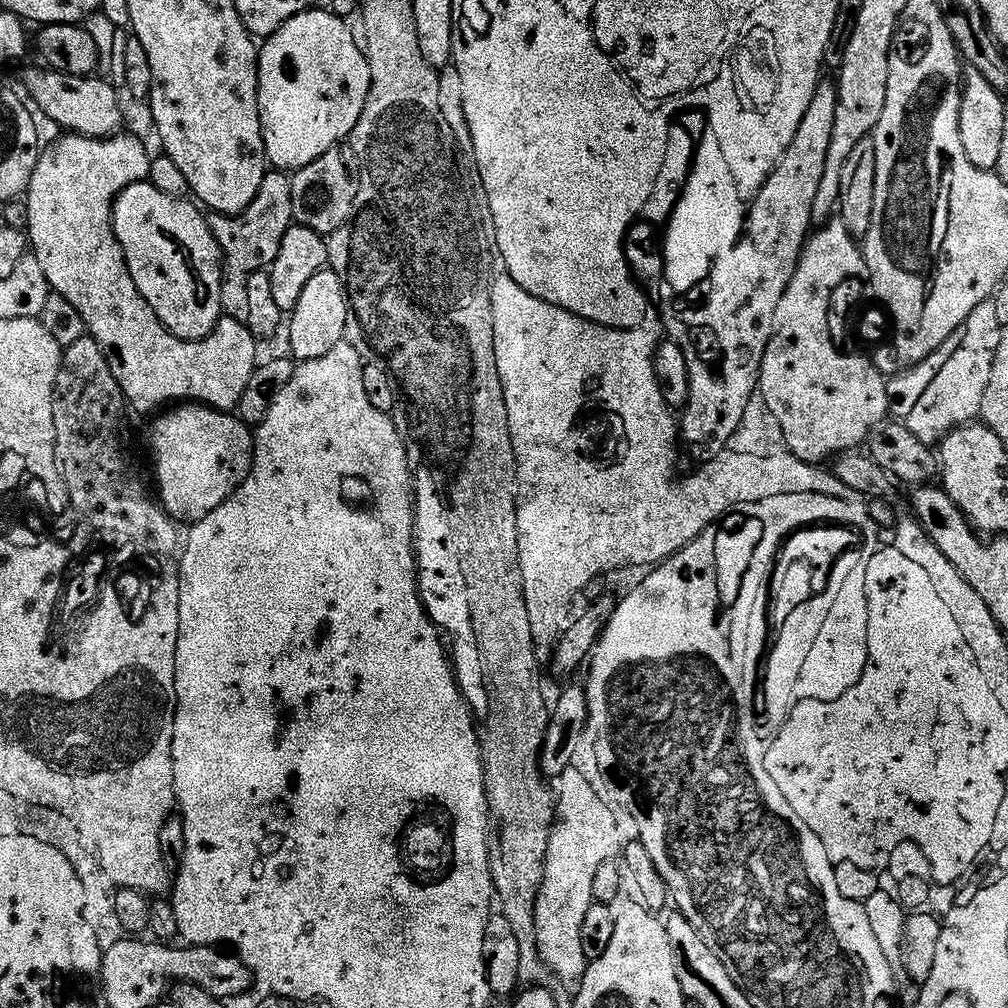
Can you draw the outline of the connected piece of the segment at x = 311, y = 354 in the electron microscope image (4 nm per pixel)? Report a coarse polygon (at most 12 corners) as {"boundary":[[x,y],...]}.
{"boundary":[[331,270],[314,274],[290,313],[297,361],[345,343],[349,295]]}

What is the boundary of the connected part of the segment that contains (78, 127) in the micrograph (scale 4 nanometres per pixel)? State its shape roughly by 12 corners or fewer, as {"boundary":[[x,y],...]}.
{"boundary":[[51,68],[24,74],[38,112],[92,139],[123,129],[111,81]]}

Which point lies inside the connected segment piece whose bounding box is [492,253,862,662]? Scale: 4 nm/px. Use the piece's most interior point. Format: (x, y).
(595, 443)

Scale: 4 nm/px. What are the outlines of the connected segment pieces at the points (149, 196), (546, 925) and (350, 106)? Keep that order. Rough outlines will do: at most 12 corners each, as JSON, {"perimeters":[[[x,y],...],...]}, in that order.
{"perimeters":[[[147,180],[112,229],[134,286],[179,340],[222,319],[226,268],[191,199]],[[577,770],[559,777],[536,899],[553,977],[583,980],[598,866],[621,851],[613,805]],[[330,10],[263,41],[260,121],[295,173],[351,137],[372,75]]]}

